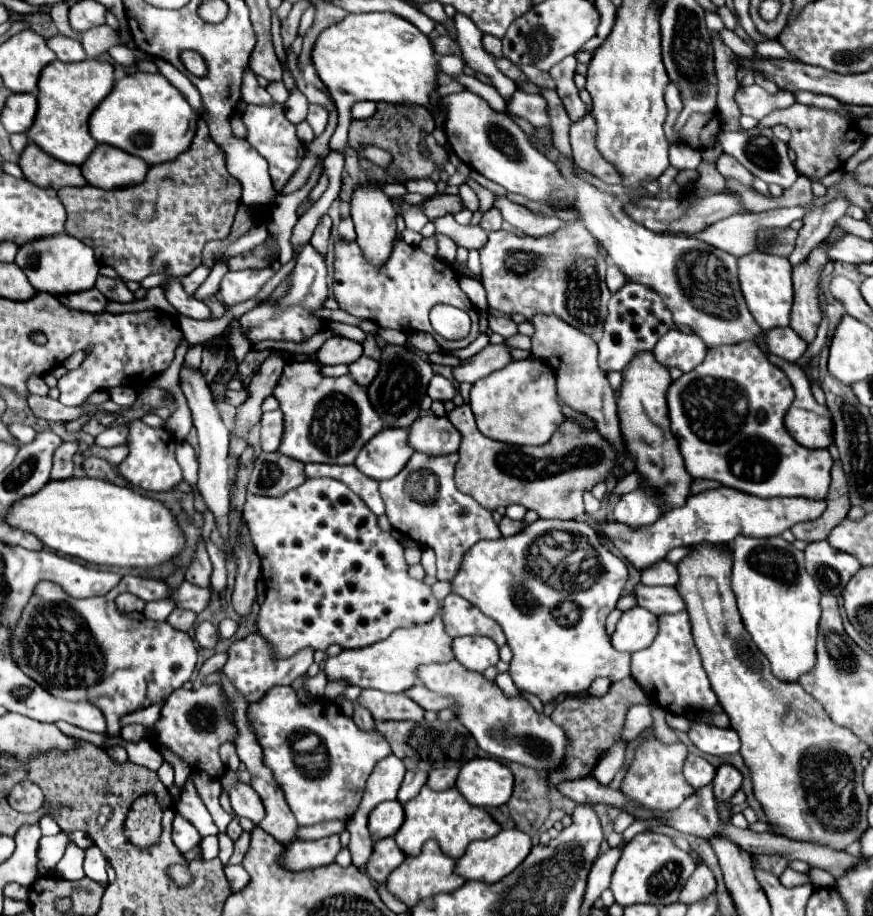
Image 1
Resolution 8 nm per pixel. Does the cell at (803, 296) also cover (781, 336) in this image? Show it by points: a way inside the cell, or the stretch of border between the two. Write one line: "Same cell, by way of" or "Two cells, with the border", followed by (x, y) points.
Two cells, with the border (789, 326), (807, 344)

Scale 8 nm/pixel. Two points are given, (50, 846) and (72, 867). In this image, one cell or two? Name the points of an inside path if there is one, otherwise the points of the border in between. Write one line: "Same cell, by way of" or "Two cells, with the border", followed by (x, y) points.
Two cells, with the border (54, 874), (56, 865), (64, 856), (66, 845), (69, 842), (74, 842), (84, 850)

